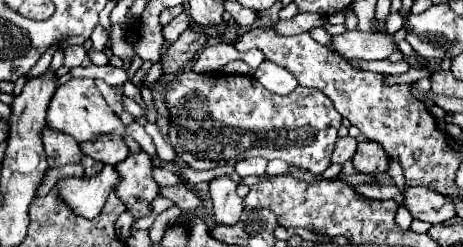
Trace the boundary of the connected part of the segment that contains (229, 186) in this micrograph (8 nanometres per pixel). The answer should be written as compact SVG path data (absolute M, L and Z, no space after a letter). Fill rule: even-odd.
M218 177L210 181L210 197L214 201L214 217L218 223L234 225L244 211L242 199L236 193L238 183L228 177Z

